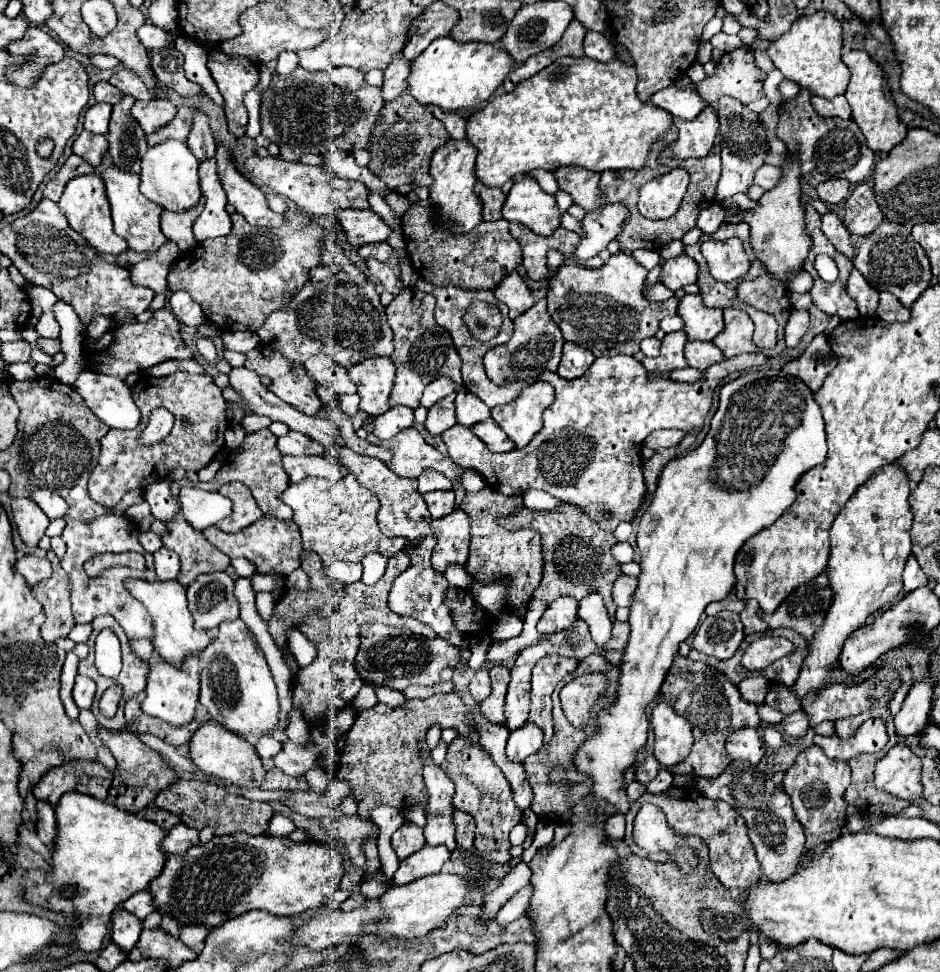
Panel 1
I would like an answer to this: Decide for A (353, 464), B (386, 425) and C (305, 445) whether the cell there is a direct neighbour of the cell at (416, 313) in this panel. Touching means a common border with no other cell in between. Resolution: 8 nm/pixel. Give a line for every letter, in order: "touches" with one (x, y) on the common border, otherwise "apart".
A: apart
B: touches (404, 406)
C: apart

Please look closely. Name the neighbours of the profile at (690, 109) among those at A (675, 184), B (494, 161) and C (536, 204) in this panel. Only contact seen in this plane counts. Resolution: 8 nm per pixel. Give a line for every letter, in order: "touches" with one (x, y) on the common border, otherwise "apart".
A: apart
B: touches (661, 109)
C: apart

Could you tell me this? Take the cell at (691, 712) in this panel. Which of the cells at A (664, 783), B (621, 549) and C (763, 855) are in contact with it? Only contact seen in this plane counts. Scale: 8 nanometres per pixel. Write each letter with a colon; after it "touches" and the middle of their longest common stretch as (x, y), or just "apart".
A: touches (690, 730)
B: apart
C: touches (716, 775)

